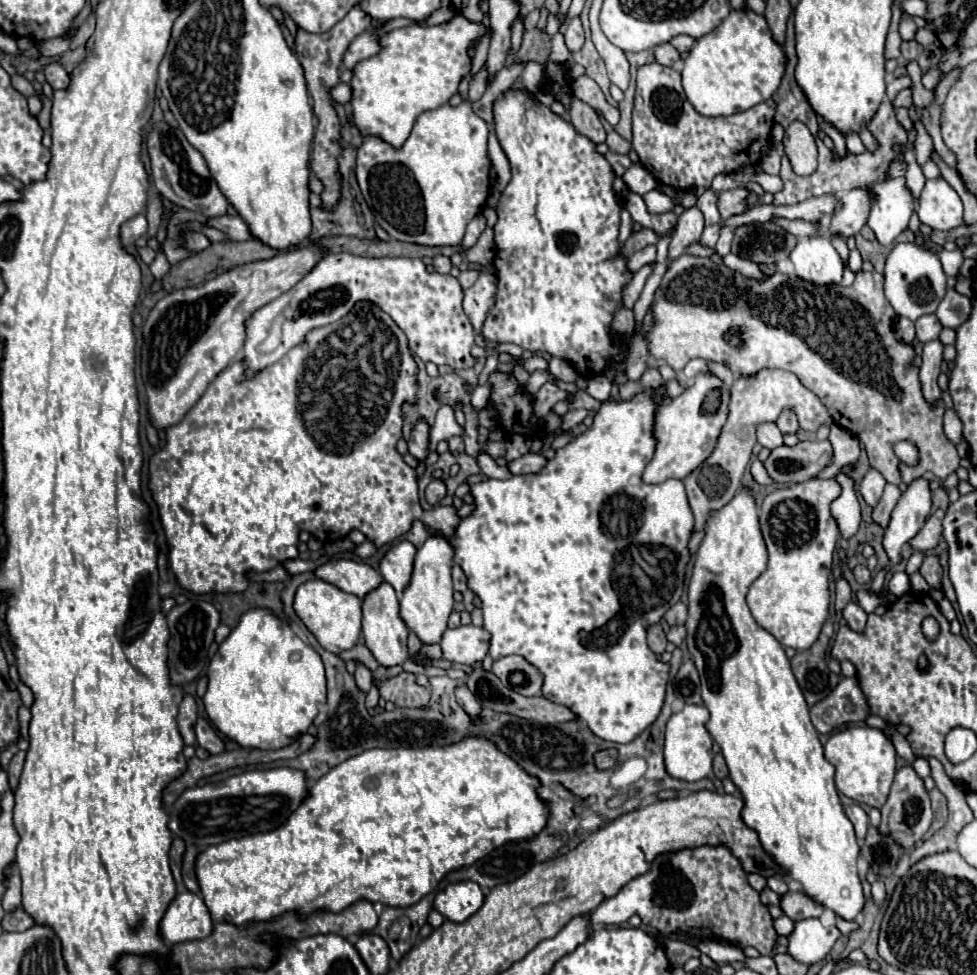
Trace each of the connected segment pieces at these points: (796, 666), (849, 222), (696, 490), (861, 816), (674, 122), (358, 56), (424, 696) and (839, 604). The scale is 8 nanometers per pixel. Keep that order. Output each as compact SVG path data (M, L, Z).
M829 620L822 627L817 642L811 648L797 652L791 658L793 674L805 694L805 700L809 706L823 700L839 684L839 676L833 674L825 664L825 652L827 652L831 635L834 635L834 626L833 622Z
M857 188L849 192L837 192L841 204L831 216L829 234L841 240L849 240L851 236L857 236L859 230L865 226L869 216L869 200L871 192L867 188Z
M761 370L753 376L745 376L745 378L739 376L735 380L735 384L731 388L727 422L721 430L715 450L697 470L693 470L683 480L691 512L695 516L693 532L703 530L709 512L725 506L733 498L733 494L741 488L743 472L749 466L749 460L753 456L753 446L757 442L755 428L763 422L775 422L779 418L779 412L783 412L783 408L791 408L799 420L799 426L809 432L815 432L821 424L827 424L831 420L831 416L829 416L827 408L821 404L821 400L809 388L805 388L801 384L801 380L791 372Z
M851 804L847 806L847 818L851 820L853 828L855 828L855 836L859 838L859 842L865 838L865 832L867 832L867 826L869 826L869 818L867 814L863 812L863 808L859 804Z
M653 62L641 66L637 72L637 94L635 94L635 108L633 108L635 152L639 154L641 164L663 186L671 186L681 192L695 190L695 188L709 188L715 176L733 174L743 166L753 166L753 162L759 162L771 150L769 134L771 134L773 118L775 118L773 100L765 100L745 112L731 114L731 116L715 116L715 118L701 116L687 100L681 86L681 74L677 70Z
M373 30L371 32L363 32L347 48L347 52L343 56L343 66L351 70L359 60L369 58L369 56L373 56L377 52L379 52L379 38L377 38L377 34Z
M401 672L397 678L391 678L379 686L381 698L391 700L399 708L419 708L429 702L429 688L417 686L415 676Z
M839 578L839 580L837 580L837 600L835 600L835 610L841 612L841 610L849 604L849 600L851 600L851 588L849 588L849 584L847 584L843 578Z

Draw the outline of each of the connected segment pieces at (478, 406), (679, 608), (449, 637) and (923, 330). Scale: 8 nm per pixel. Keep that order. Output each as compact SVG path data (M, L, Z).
M475 386L471 394L471 406L475 412L481 412L487 406L489 400L489 386Z
M677 602L675 606L671 606L665 614L665 620L669 626L675 626L675 624L685 624L687 620L687 606L683 602Z
M473 624L459 626L455 630L445 630L441 638L441 648L445 660L453 664L477 664L489 654L491 634L485 628L477 628Z
M935 314L921 316L915 322L915 328L917 328L917 340L921 340L923 344L929 342L929 340L937 340L939 332L943 330L943 326L941 326L941 322L939 322L939 318Z

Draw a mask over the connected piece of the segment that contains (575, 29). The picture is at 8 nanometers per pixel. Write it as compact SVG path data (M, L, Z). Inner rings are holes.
M575 16L575 18L569 22L569 26L567 26L567 30L565 30L565 44L567 44L567 48L569 48L571 52L581 50L581 46L583 46L583 26L581 26L579 16Z

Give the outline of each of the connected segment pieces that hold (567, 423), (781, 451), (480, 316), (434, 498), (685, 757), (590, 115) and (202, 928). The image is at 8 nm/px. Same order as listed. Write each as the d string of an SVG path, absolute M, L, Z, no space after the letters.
M571 409L567 414L565 414L561 426L562 432L568 432L570 429L574 428L576 425L583 422L586 416L594 416L594 412L589 412L585 409Z
M829 440L799 442L797 446L781 446L771 450L771 456L765 462L765 468L771 478L781 484L805 482L813 478L819 470L831 464L833 452Z
M479 268L477 282L465 292L463 308L465 308L465 314L469 316L469 320L471 320L471 324L473 324L473 328L477 332L481 332L481 326L485 322L485 316L487 316L489 308L493 306L495 284L497 284L495 274Z
M433 480L433 482L427 486L427 490L425 490L425 498L427 498L427 502L429 502L431 506L439 504L439 502L445 498L445 494L447 494L447 488L445 488L443 480Z
M687 704L681 712L677 712L669 718L667 732L665 732L665 768L667 768L669 776L687 780L687 782L697 782L711 774L713 740L711 740L709 732L705 730L707 720L709 720L709 710L705 706L697 706L697 704Z
M573 100L571 104L571 110L569 110L569 116L571 116L571 124L575 126L575 130L587 138L591 138L595 144L603 144L605 142L605 128L597 116L597 112L581 102L581 100Z
M183 892L169 904L159 928L167 944L179 944L207 938L213 932L213 920L199 894Z

